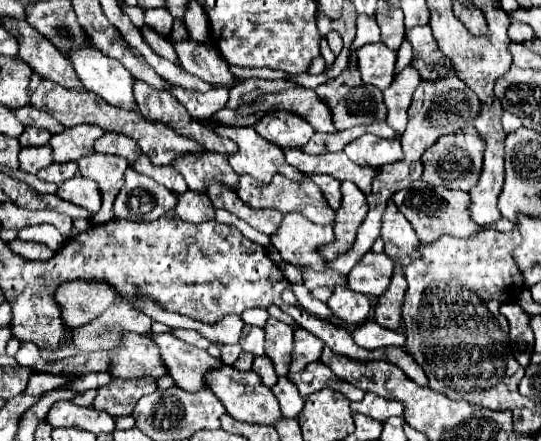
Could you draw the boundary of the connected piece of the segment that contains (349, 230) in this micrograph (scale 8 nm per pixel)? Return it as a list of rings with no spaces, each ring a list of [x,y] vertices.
[[[343,181],[341,183],[341,193],[343,193],[343,201],[341,201],[341,207],[337,209],[337,223],[333,225],[335,241],[321,249],[321,255],[327,261],[331,261],[333,257],[343,255],[345,251],[349,251],[349,247],[355,241],[357,229],[367,215],[365,195],[353,183]]]

